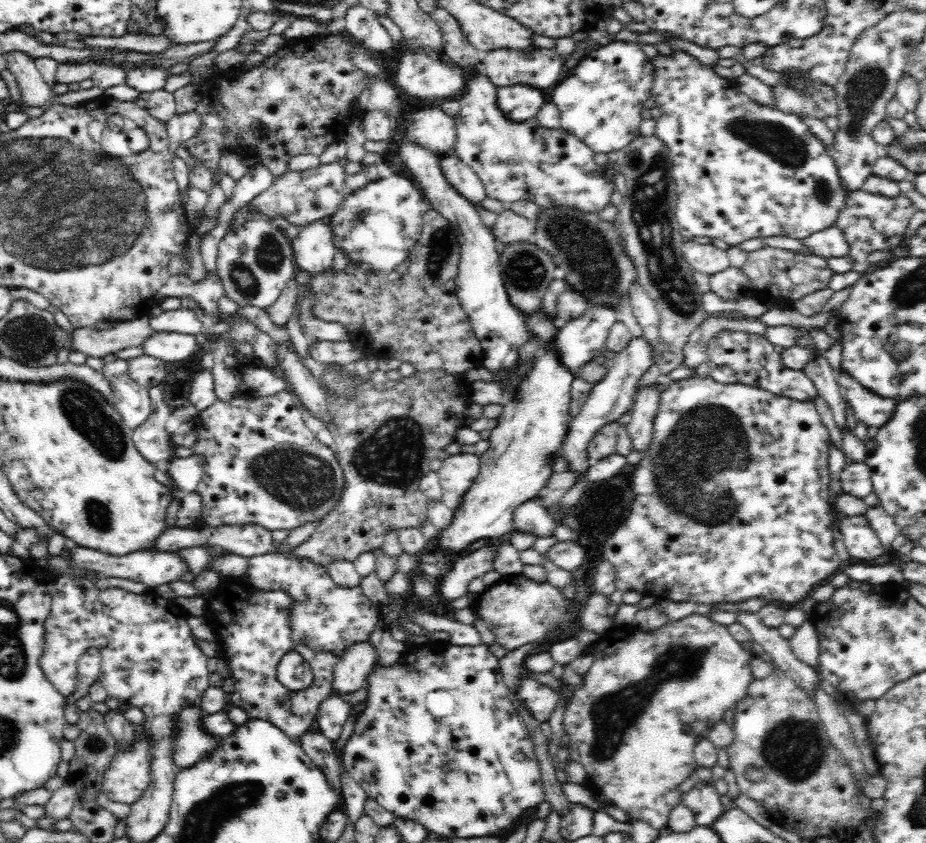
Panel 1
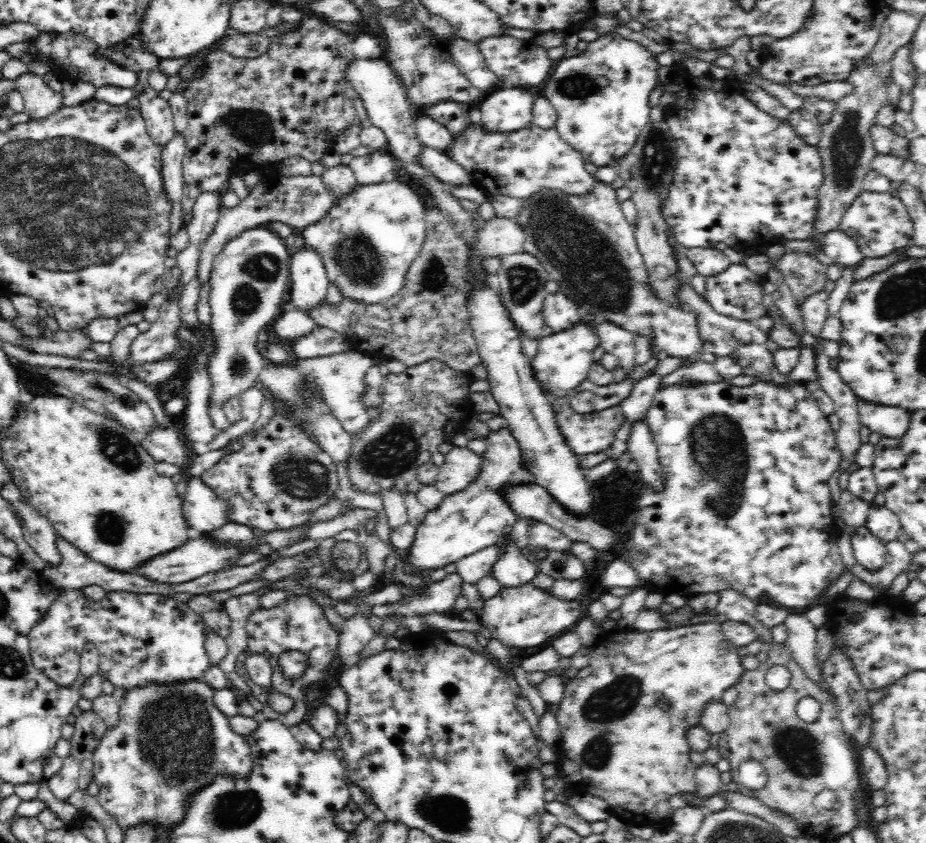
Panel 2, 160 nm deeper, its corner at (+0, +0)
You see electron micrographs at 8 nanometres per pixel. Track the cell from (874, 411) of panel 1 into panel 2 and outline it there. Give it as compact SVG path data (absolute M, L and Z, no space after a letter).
M858 402L862 425L884 438L900 438L910 430L910 413L902 408Z

